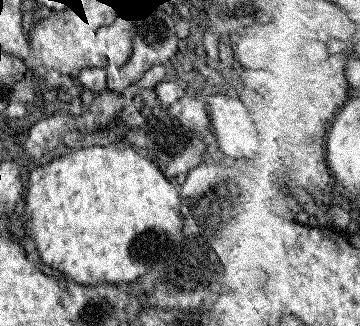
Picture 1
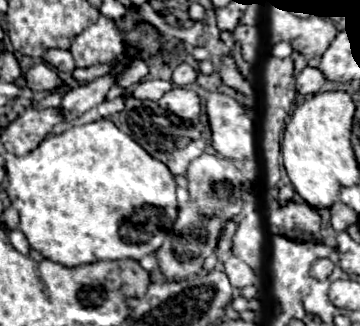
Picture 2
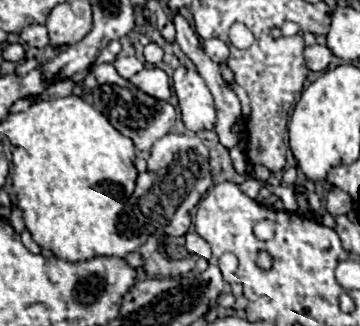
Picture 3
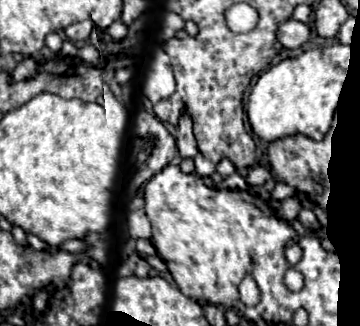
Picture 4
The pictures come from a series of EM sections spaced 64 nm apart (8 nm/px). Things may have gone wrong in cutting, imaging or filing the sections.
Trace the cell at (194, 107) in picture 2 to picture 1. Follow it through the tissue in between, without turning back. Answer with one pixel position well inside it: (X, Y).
(191, 112)

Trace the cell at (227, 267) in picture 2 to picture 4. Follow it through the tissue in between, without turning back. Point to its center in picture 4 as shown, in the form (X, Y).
(139, 225)

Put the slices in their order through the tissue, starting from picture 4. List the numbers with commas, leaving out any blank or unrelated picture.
4, 1, 3, 2

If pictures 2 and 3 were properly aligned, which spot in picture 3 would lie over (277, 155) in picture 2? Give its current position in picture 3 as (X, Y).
(282, 135)

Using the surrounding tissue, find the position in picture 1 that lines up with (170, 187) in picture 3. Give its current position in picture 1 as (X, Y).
(205, 213)

